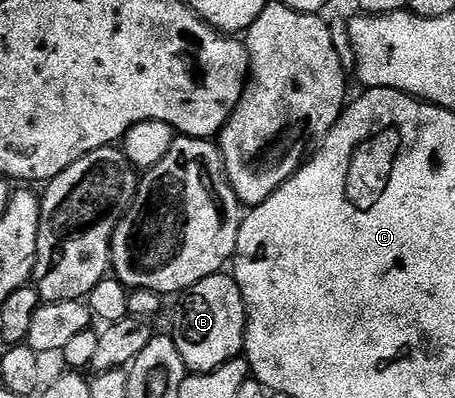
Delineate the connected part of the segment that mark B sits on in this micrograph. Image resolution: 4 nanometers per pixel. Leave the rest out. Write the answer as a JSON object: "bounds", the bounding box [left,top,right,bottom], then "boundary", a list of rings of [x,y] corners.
{"bounds":[173,275,247,373],"boundary":[[[234,275],[206,276],[187,289],[182,300],[179,325],[173,331],[173,339],[177,350],[181,350],[188,373],[217,370],[217,366],[236,359],[244,351],[247,342],[247,303]]]}

